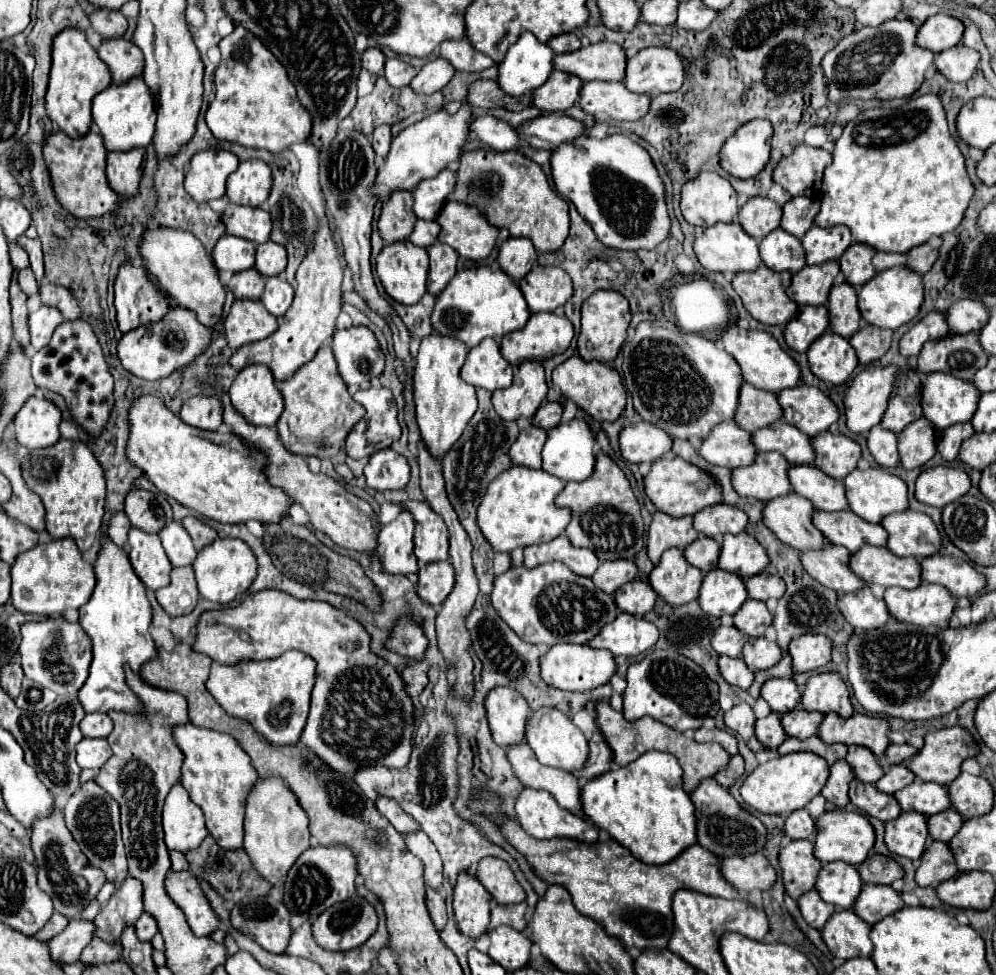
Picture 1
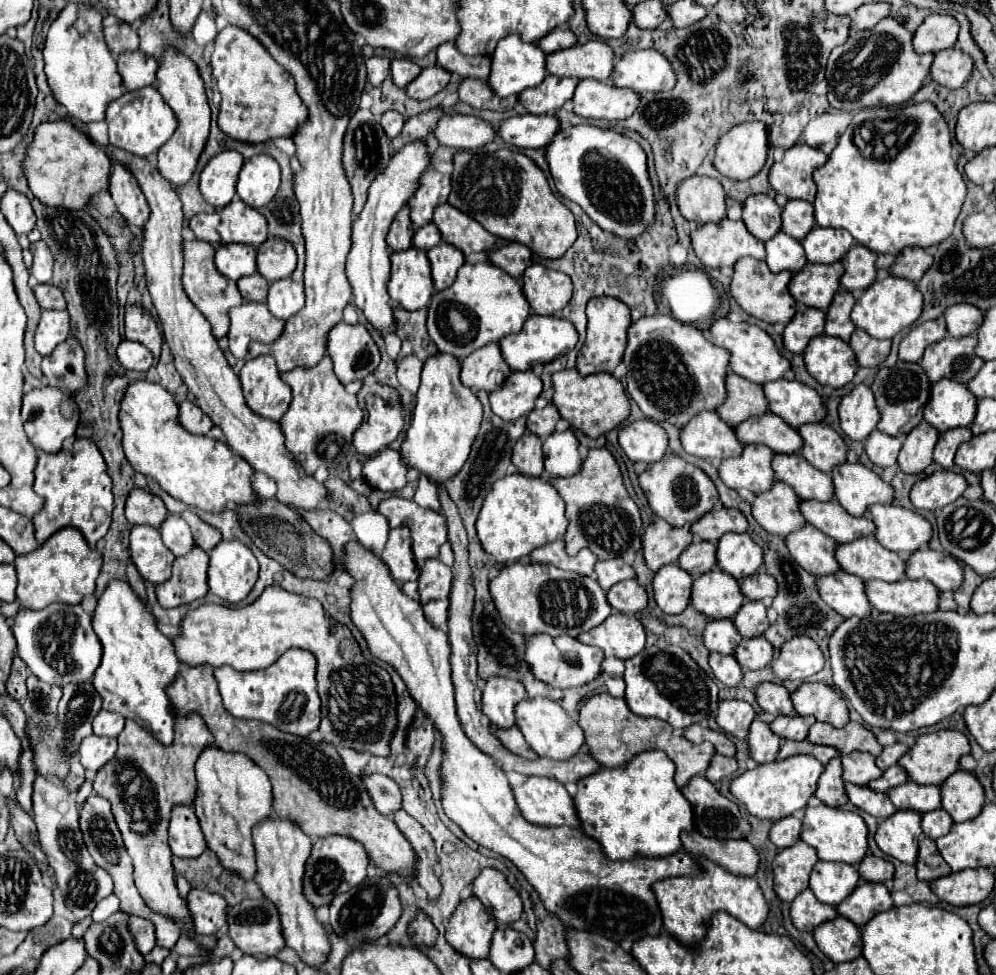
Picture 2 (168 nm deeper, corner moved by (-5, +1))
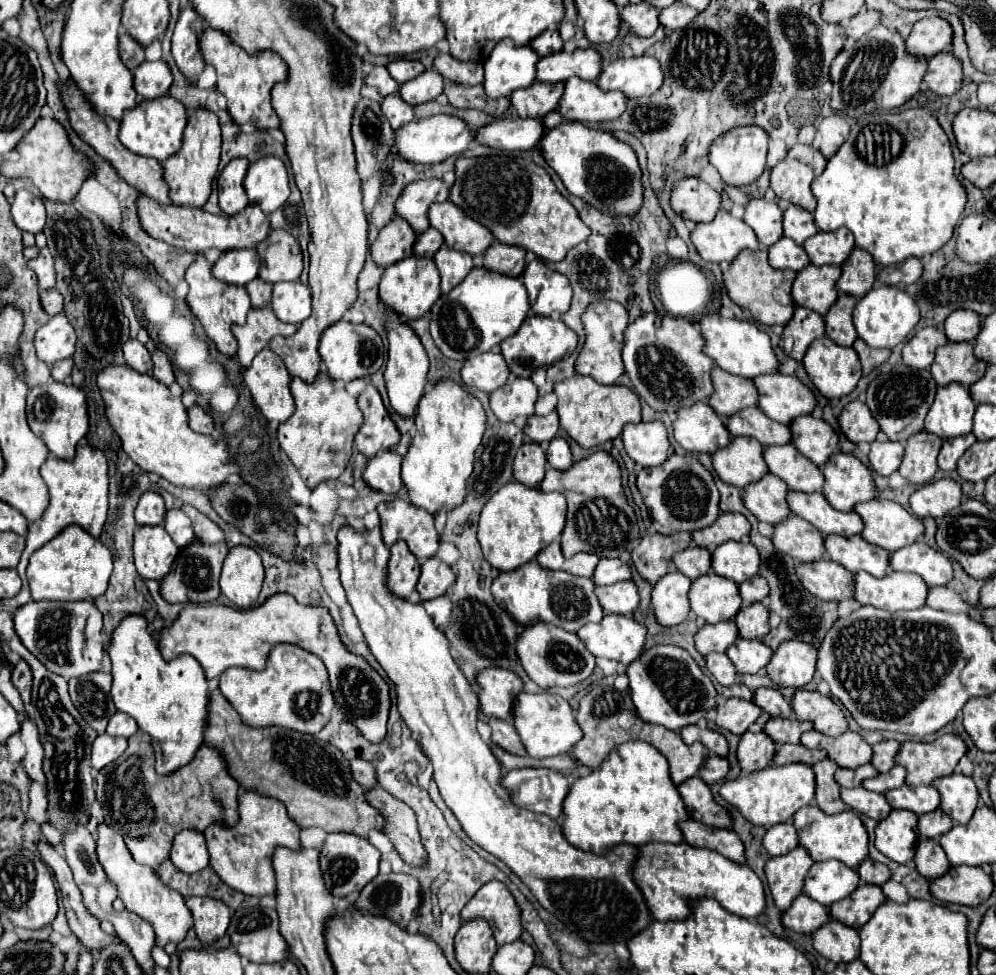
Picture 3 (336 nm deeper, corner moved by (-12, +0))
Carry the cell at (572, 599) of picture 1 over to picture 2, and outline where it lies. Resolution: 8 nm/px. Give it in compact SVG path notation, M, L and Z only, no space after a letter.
M519 562L501 566L497 576L491 578L489 590L501 620L523 636L533 636L535 632L557 636L581 636L583 632L599 626L613 608L607 602L607 592L597 584L597 580L589 576L581 576L575 572L565 572L551 564L529 564L523 566Z

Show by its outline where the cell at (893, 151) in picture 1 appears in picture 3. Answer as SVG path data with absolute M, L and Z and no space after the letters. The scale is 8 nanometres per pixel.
M904 113L862 115L856 125L852 125L842 147L828 159L824 173L812 183L816 197L814 221L818 229L836 231L848 227L854 233L856 247L868 251L876 265L896 265L908 257L922 259L942 249L952 239L966 205L966 191L954 177L952 147L938 119L928 113L922 137L914 137L904 119Z

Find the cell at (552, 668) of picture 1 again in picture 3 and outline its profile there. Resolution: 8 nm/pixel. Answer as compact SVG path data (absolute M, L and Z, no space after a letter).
M532 623L526 625L520 637L516 637L516 655L528 673L528 677L538 687L570 687L582 683L594 671L594 655L580 643L576 633L568 633L552 623Z

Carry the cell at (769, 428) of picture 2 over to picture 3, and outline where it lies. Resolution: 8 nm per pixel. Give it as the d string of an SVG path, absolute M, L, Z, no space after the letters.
M748 407L726 419L730 435L748 435L760 441L764 447L782 445L790 441L790 427L766 417L758 407Z

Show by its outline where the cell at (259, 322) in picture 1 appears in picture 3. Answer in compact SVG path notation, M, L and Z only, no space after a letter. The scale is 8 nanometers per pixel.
M270 307L264 309L252 309L248 313L248 321L242 327L232 327L234 337L238 339L238 361L242 367L250 367L256 353L260 353L264 347L268 347L270 339L276 335L292 337L296 333L296 325L288 325L276 319L274 311Z

